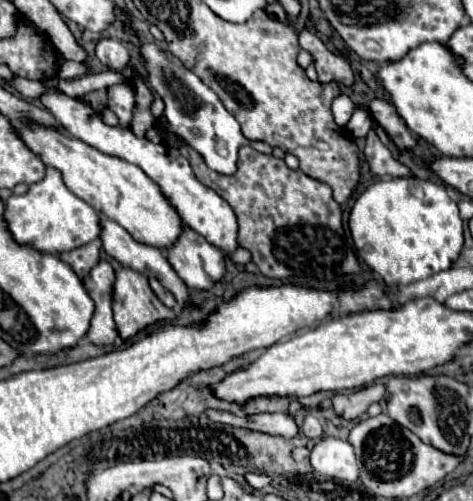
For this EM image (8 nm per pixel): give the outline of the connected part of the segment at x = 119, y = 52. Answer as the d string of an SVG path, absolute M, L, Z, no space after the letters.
M101 39L95 55L99 55L99 61L111 71L123 71L129 65L129 51L115 39Z

